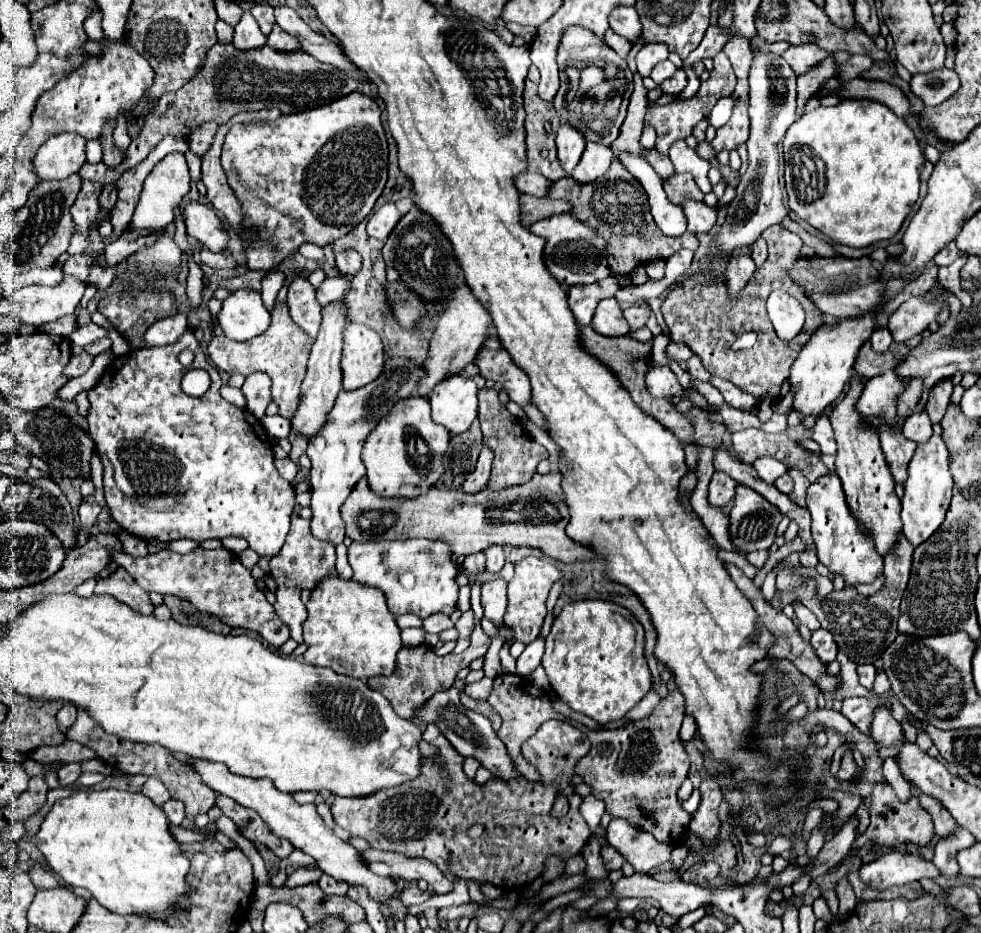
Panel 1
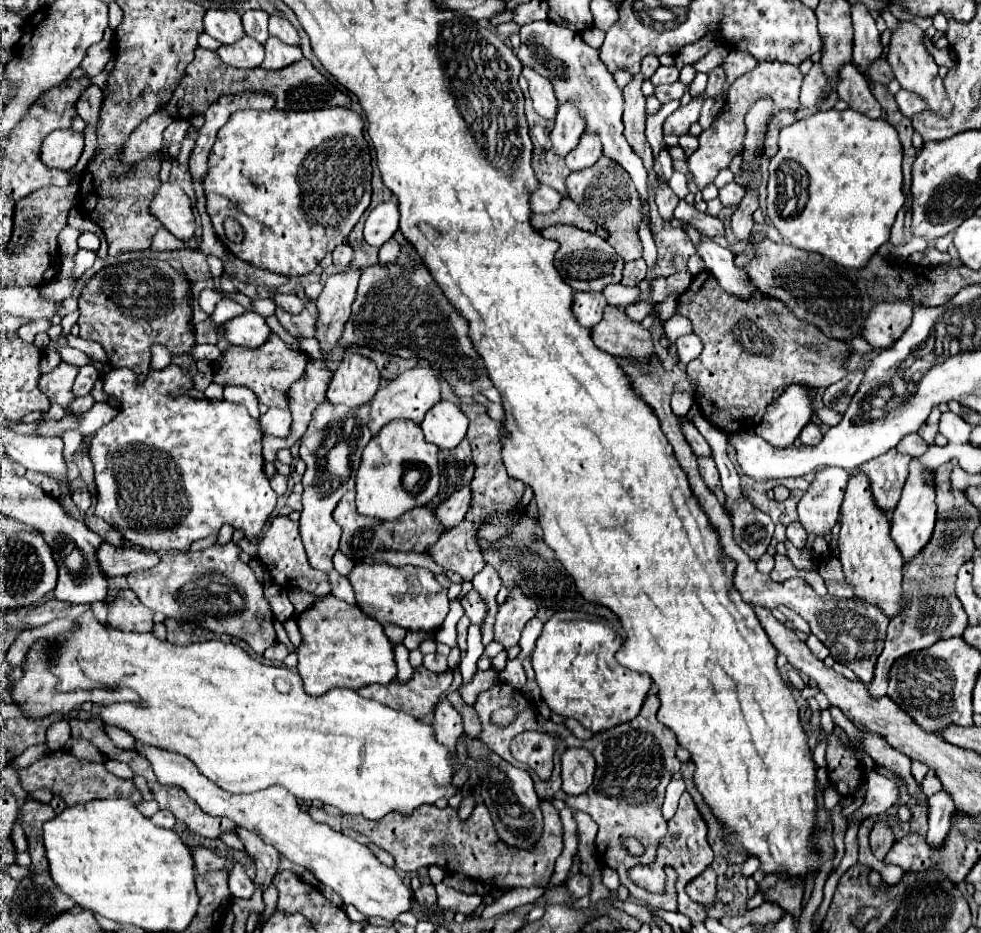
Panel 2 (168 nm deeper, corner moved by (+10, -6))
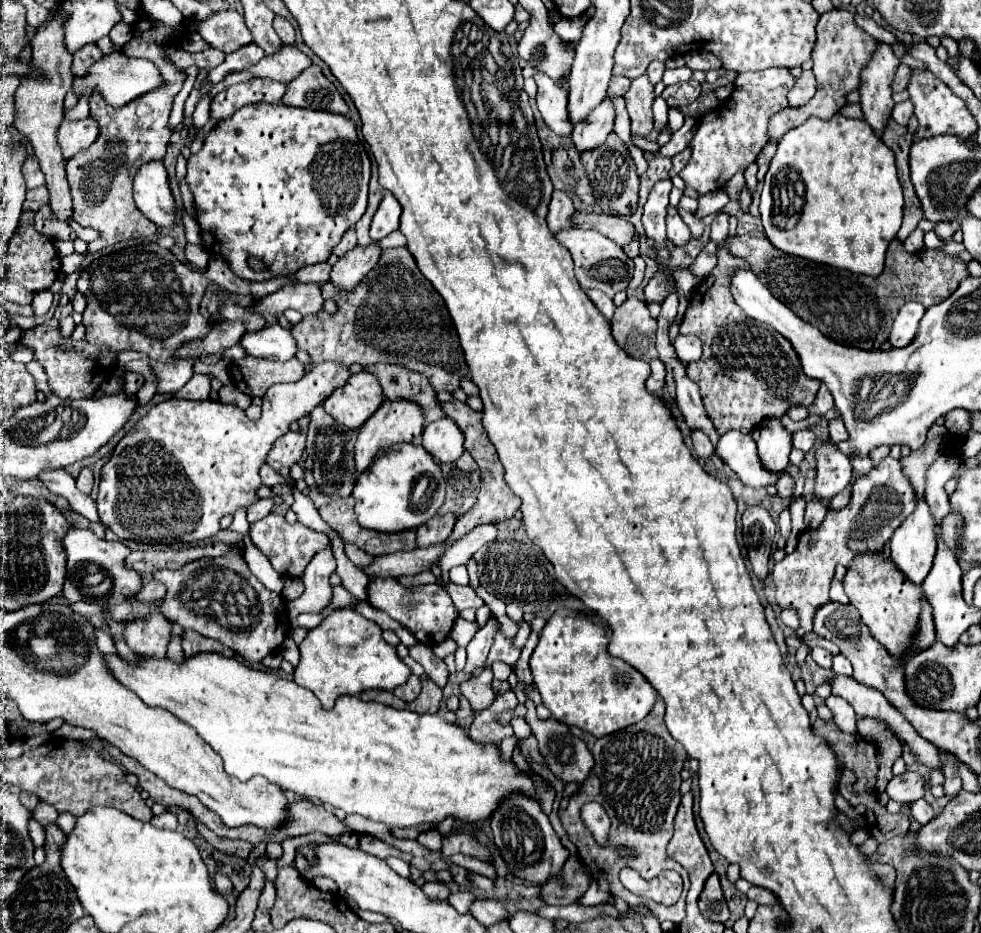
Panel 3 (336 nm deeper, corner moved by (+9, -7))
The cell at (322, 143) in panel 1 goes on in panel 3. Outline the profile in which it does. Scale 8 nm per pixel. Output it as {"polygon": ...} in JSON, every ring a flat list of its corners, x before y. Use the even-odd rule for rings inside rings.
{"polygon":[[250,104,240,108,234,116,216,122,216,126,206,134,204,146,200,152,190,154,188,158,188,174,186,182,188,188,194,196,194,208,196,208,196,222,200,226,200,236,202,236,202,248,214,258,220,256,222,260,228,262,230,270,242,278,242,280,252,280,252,282,264,282,272,280,274,276,292,276,296,274,302,266,308,264,318,264,326,262,328,256,332,254,332,248,340,242,344,232,354,226,362,214,366,212,366,196,368,196,368,180,370,180,370,160,366,154,366,148,360,144,356,126,348,116,338,116,330,112,320,112,320,110,306,110,306,108,292,108,284,104],[250,256,257,256,258,259,265,263,266,268,262,272,256,272,248,266]]}

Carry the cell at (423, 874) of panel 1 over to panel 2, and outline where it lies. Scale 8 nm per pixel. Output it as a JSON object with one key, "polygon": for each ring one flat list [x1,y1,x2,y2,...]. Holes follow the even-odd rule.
{"polygon":[[443,883,435,885,435,891,437,891,437,905,443,911,471,915,479,907,479,903,481,903,479,895,465,895,461,891,457,891,457,889,445,887]]}

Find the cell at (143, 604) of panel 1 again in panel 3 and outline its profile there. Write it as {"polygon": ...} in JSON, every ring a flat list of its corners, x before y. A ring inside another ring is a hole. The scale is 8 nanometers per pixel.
{"polygon":[[150,616,150,620,138,620,138,624,126,624,126,644,144,658,164,658,166,646,172,638,172,626,164,616]]}

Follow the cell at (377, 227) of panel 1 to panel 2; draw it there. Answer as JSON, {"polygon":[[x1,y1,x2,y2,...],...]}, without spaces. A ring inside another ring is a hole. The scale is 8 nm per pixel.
{"polygon":[[385,201,377,205,365,219,363,237,369,245,381,247,385,241,393,237,399,227,399,211,393,201]]}

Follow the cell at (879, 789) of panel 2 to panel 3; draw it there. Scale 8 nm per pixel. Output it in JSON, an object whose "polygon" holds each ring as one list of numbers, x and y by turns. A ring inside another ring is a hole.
{"polygon":[[906,772,902,776,894,776,886,788,888,796,896,802,916,802,924,798,926,780,918,772]]}

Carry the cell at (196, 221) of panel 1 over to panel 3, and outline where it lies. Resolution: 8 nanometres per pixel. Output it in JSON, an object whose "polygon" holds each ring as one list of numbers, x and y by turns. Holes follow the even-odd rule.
{"polygon":[[160,160,146,162,134,176,136,208,156,226,174,226,176,208,168,186,168,174]]}

